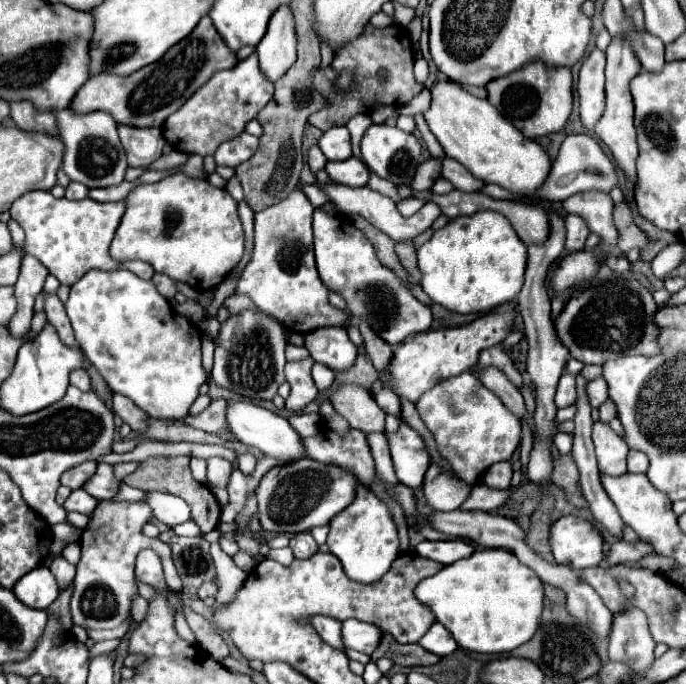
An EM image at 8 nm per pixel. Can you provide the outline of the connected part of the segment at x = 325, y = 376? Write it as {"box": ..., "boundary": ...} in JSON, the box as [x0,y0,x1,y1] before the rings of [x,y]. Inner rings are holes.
{"box":[313,363,335,393],"boundary":[[[315,363],[313,365],[313,381],[315,381],[315,385],[317,385],[317,389],[321,393],[325,393],[331,387],[333,379],[335,379],[335,373],[329,367],[325,367],[321,363]]]}

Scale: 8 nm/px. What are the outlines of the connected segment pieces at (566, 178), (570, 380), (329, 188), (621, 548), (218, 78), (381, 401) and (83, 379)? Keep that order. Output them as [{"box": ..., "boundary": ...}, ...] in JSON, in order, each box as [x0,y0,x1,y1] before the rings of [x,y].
[{"box":[539,135,619,201],"boundary":[[[567,135],[565,141],[561,143],[549,179],[539,189],[539,197],[547,201],[563,201],[575,193],[585,193],[585,191],[609,193],[613,187],[619,187],[617,169],[609,159],[609,155],[603,151],[603,147],[591,135]]]},{"box":[555,373,577,409],"boundary":[[[563,373],[557,385],[557,395],[555,395],[555,405],[559,409],[569,407],[571,403],[577,401],[577,389],[575,389],[575,377],[569,373]]]},{"box":[319,183,441,245],"boundary":[[[333,183],[333,185],[319,185],[319,187],[331,197],[331,201],[335,203],[335,207],[337,207],[339,211],[343,211],[343,213],[347,213],[347,215],[361,215],[361,217],[365,217],[375,229],[383,231],[383,233],[385,233],[387,237],[391,237],[395,243],[411,243],[411,245],[413,245],[413,239],[415,239],[417,235],[425,233],[425,231],[433,225],[433,221],[441,215],[441,213],[439,213],[439,207],[435,207],[435,205],[431,203],[431,205],[425,205],[425,207],[423,207],[419,213],[415,213],[415,215],[403,217],[403,215],[397,211],[395,203],[393,203],[389,197],[385,197],[385,195],[377,193],[377,191],[371,191],[369,187],[357,187],[357,189],[353,189],[353,187],[337,185],[337,183]]]},{"box":[601,539,655,567],"boundary":[[[615,539],[611,543],[609,555],[601,561],[601,565],[613,567],[613,565],[619,565],[623,561],[641,561],[647,555],[655,555],[655,549],[651,547],[651,543],[645,543],[643,539],[637,539],[635,543],[629,543],[625,539]]]},{"box":[163,53,273,157],"boundary":[[[251,53],[245,61],[239,61],[233,69],[215,73],[203,87],[199,87],[187,103],[167,117],[163,133],[167,143],[181,153],[197,153],[201,157],[213,155],[215,149],[229,139],[235,139],[245,131],[245,125],[269,103],[273,95],[273,83],[259,69],[259,59]]]},{"box":[373,385,405,423],"boundary":[[[373,385],[373,397],[377,401],[377,405],[387,413],[387,415],[395,415],[401,423],[405,423],[405,419],[399,415],[401,413],[401,401],[395,399],[395,395],[391,395],[389,391],[383,391],[383,387],[375,387]]]},{"box":[69,369,91,391],"boundary":[[[75,369],[75,371],[71,371],[69,379],[71,379],[71,385],[79,387],[81,391],[87,391],[87,389],[91,389],[91,383],[89,383],[89,375],[87,375],[83,369]]]}]

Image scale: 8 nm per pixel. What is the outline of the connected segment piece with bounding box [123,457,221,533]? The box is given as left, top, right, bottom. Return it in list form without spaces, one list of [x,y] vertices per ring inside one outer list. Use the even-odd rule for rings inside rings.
[[[159,457],[159,459],[147,459],[139,465],[139,469],[131,475],[127,475],[123,479],[123,483],[143,489],[143,491],[163,491],[163,493],[171,493],[177,495],[181,499],[185,499],[193,511],[193,521],[199,525],[199,529],[203,533],[209,533],[213,529],[217,529],[219,525],[219,515],[221,515],[221,505],[217,503],[217,499],[213,497],[213,493],[209,491],[207,485],[197,483],[191,477],[189,471],[189,457]]]

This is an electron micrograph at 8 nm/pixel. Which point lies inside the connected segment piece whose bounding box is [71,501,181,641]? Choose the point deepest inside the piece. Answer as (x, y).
(103, 591)

